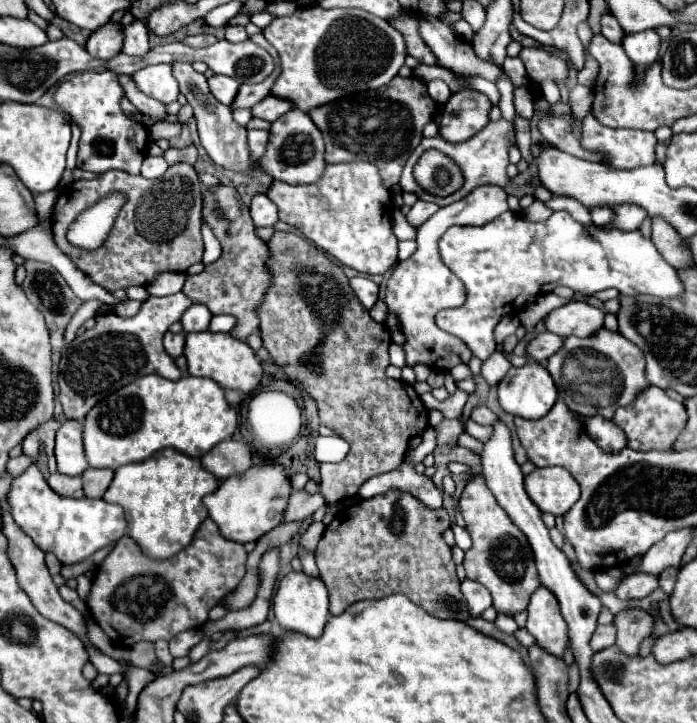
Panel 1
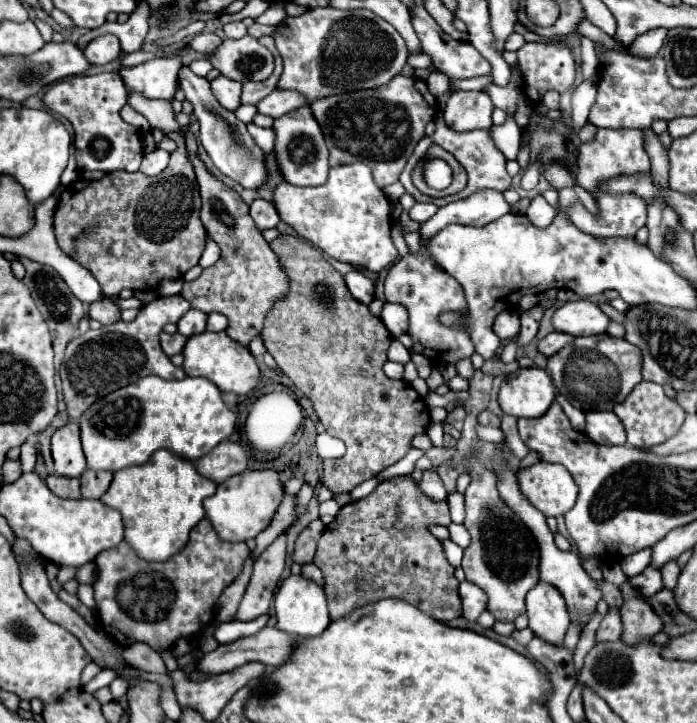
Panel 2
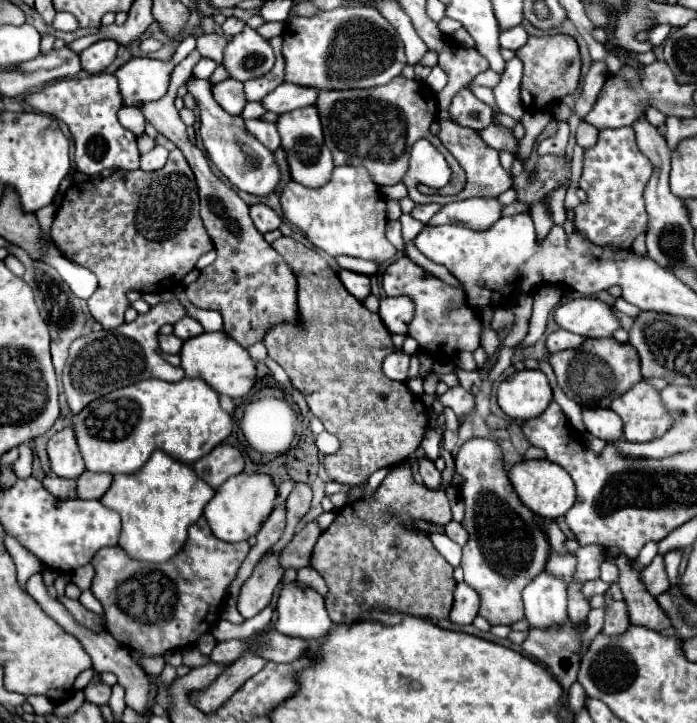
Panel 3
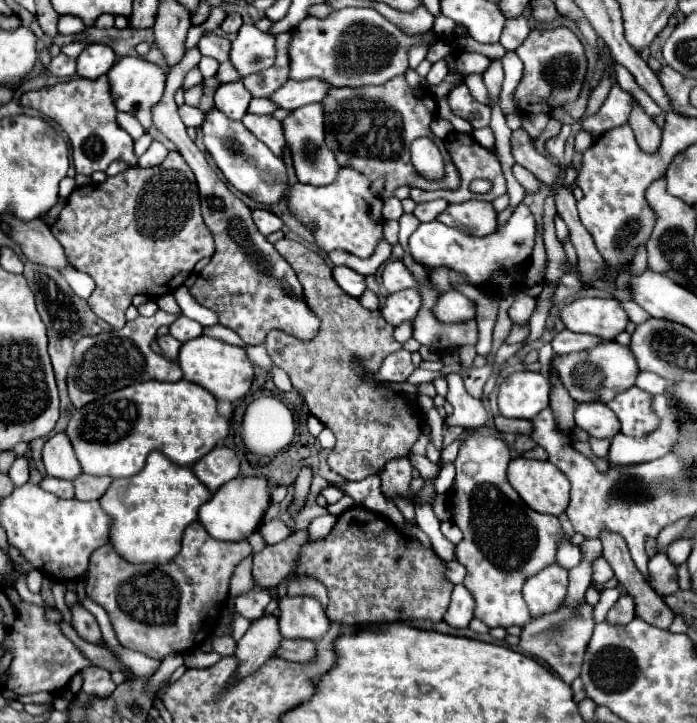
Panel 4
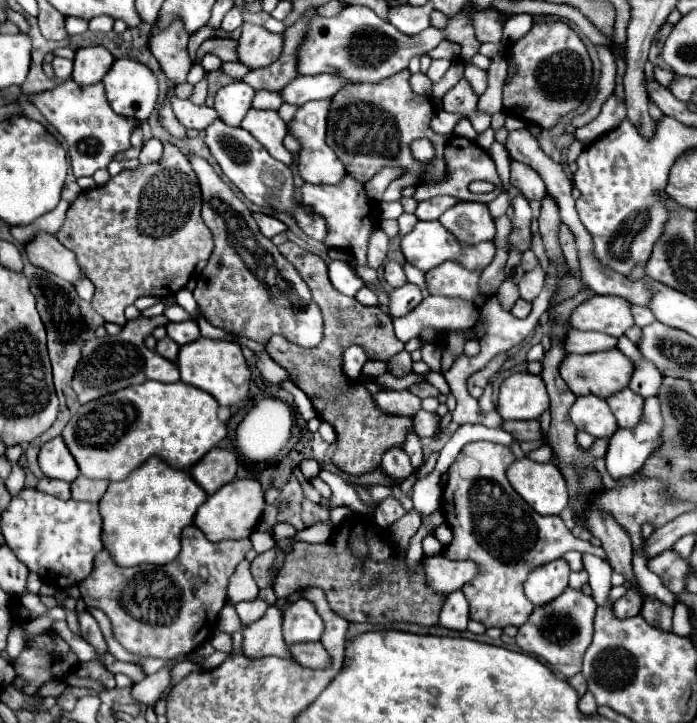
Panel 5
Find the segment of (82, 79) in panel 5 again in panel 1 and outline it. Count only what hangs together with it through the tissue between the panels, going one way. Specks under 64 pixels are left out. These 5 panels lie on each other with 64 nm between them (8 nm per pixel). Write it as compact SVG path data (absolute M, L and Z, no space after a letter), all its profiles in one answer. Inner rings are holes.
M108 22L102 28L94 30L86 42L86 50L100 60L108 60L114 58L116 54L120 54L122 50L122 32L120 32L120 24Z

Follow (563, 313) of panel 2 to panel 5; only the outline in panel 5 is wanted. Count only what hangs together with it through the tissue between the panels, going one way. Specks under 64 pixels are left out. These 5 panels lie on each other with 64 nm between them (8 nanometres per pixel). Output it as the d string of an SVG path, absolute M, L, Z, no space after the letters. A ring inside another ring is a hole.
M596 294L576 306L570 314L570 324L576 330L596 330L620 338L634 326L630 302L610 294Z

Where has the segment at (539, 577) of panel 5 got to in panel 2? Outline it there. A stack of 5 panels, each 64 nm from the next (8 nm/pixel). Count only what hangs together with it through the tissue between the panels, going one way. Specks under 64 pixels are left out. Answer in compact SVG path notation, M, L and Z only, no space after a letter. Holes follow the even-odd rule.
M540 580L526 596L526 614L530 620L530 630L552 642L560 644L570 624L568 608L564 608L564 596L556 592L556 588L544 584Z

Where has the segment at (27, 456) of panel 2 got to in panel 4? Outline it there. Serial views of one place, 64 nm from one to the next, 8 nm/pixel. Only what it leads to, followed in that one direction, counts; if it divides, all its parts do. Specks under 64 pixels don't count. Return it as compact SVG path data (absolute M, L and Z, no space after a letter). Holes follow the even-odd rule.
M18 456L16 462L12 464L8 476L10 476L14 488L18 488L20 484L26 484L28 482L28 460L24 456Z

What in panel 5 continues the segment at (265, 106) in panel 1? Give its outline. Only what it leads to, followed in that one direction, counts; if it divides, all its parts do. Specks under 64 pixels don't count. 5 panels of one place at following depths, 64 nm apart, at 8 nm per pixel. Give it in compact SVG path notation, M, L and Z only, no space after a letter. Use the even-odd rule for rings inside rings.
M316 74L316 76L298 76L284 88L280 94L284 102L302 106L310 100L322 100L322 98L332 98L340 88L344 88L348 82L342 80L342 76L332 76L332 74Z

